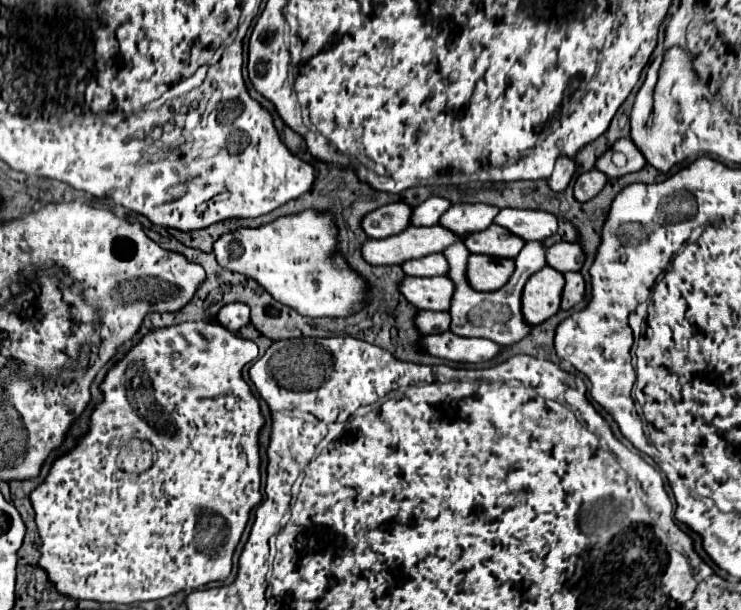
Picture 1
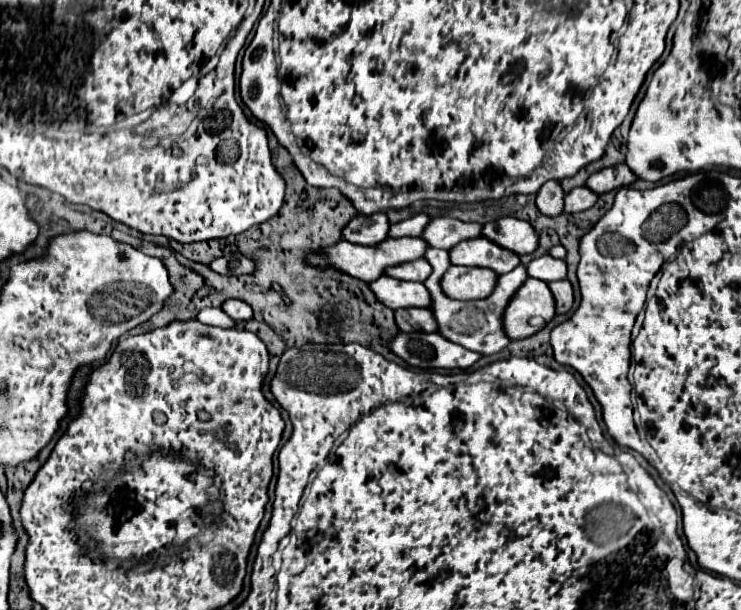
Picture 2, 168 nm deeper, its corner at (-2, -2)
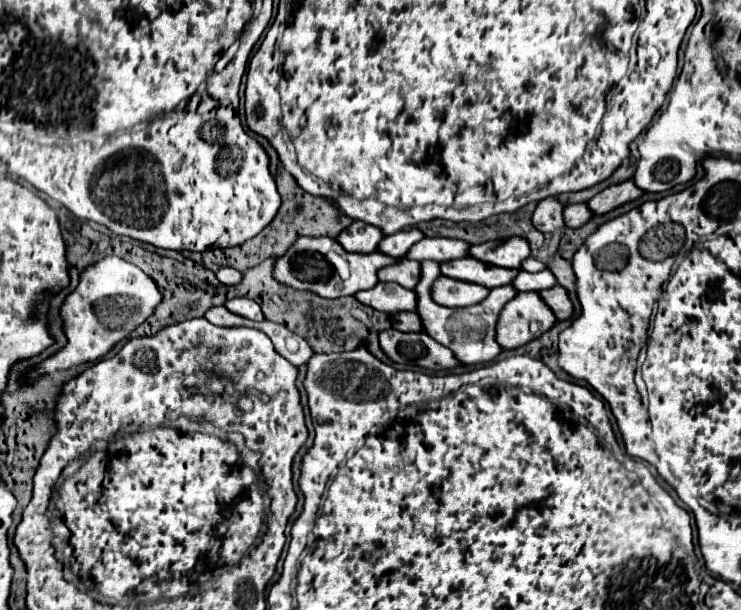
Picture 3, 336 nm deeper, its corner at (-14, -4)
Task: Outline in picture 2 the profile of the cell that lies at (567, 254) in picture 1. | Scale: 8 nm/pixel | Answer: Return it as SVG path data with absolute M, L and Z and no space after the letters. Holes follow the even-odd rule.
M543 254L543 256L539 256L539 258L529 262L527 274L531 278L535 276L535 278L545 280L545 282L563 280L563 278L567 278L567 262L559 260L559 258L553 258L549 254Z

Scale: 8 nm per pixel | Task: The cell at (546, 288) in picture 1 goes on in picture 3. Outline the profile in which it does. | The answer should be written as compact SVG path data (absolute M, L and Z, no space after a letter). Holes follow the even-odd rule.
M521 292L499 314L499 322L495 328L499 346L505 350L525 346L535 338L529 332L531 322L539 322L539 332L547 332L555 324L555 316L537 292Z

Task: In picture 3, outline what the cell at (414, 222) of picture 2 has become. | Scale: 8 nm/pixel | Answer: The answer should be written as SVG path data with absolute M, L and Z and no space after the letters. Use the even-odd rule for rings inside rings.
M411 228L411 230L401 230L397 234L391 234L391 236L385 236L377 250L391 256L391 258L403 258L405 252L423 238L423 234L417 230L417 228Z

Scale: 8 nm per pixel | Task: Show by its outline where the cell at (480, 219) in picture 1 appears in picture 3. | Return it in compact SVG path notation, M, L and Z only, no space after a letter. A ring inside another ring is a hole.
M423 238L417 244L409 248L405 258L409 260L435 260L435 262L447 262L455 258L467 256L469 244L461 240L451 240L451 238Z

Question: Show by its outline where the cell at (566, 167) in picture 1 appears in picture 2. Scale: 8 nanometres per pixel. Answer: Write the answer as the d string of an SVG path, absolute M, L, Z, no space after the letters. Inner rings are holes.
M549 180L537 192L537 208L545 216L557 216L557 214L563 212L563 198L565 198L565 192L561 188L561 182Z

